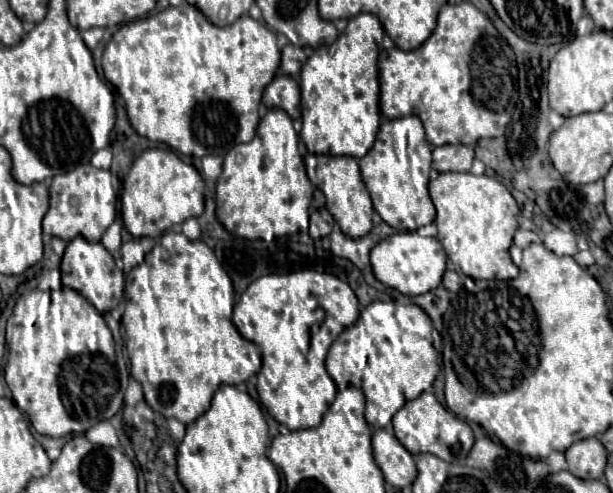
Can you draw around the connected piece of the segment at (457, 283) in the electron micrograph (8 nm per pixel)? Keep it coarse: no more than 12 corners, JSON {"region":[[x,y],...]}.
{"region":[[453,270],[443,274],[443,286],[449,292],[461,288],[461,276]]}

